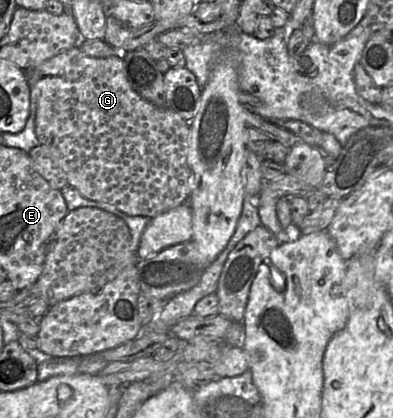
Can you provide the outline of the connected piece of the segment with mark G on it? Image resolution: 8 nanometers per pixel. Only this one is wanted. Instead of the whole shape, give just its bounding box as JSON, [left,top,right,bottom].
[22,47,190,218]

